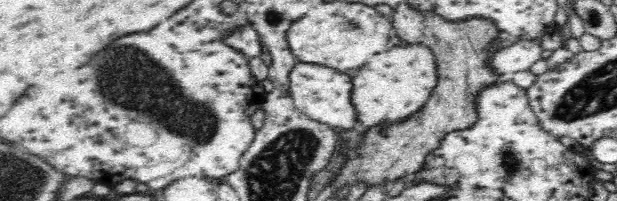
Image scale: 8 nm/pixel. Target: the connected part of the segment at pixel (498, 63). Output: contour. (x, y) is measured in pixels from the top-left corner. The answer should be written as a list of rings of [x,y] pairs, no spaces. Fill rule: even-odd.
[[[520,40],[512,48],[496,50],[490,64],[500,74],[500,82],[494,86],[504,86],[504,82],[512,82],[514,74],[510,72],[528,71],[529,68],[542,59],[541,40]]]

